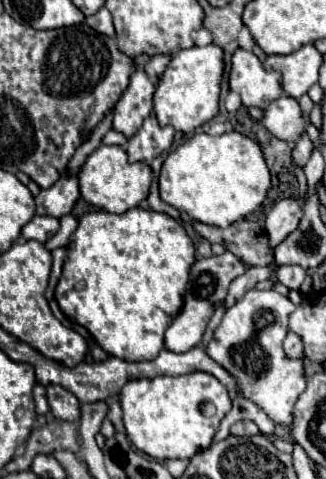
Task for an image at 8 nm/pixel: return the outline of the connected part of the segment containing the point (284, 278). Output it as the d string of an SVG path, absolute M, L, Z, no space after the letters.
M294 264L278 266L278 270L276 270L276 278L278 278L286 288L294 288L294 290L300 288L300 284L304 282L304 276L306 276L306 270L300 268L300 266L294 266Z

